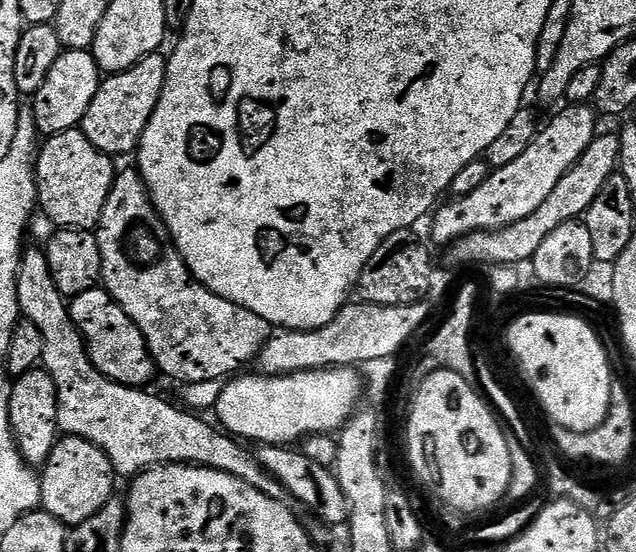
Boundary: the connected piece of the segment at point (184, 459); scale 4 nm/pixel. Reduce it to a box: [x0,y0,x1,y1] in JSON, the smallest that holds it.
[16,248,305,515]

